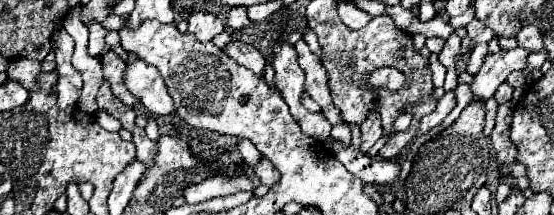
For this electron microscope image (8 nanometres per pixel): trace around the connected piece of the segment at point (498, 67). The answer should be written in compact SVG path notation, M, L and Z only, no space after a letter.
M513 48L513 50L501 50L497 54L487 54L485 62L475 76L471 88L473 88L473 98L475 100L489 100L499 84L507 80L507 76L513 70L523 70L527 68L527 56L531 52L525 48Z

